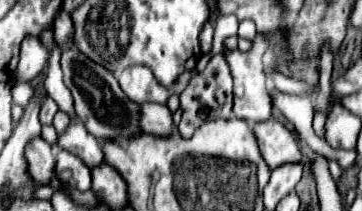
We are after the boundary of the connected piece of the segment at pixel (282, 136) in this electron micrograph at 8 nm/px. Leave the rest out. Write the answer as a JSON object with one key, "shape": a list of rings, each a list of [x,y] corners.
{"shape":[[[270,119],[264,123],[256,123],[252,131],[258,141],[260,155],[264,157],[270,169],[276,169],[278,165],[292,161],[302,161],[294,135],[280,121]]]}

